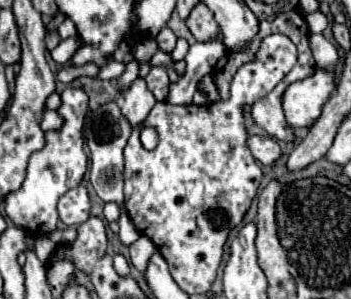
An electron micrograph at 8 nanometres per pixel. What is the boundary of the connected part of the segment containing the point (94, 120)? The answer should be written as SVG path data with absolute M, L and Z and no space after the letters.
M109 101L109 103L99 105L97 109L89 111L85 127L83 127L83 137L91 151L91 185L97 191L97 195L101 197L101 201L105 201L105 203L113 201L119 205L119 209L121 209L119 241L123 247L131 247L141 237L141 233L135 229L135 225L125 209L125 199L123 199L123 149L127 145L131 131L133 131L131 123L125 119L125 115L121 113L121 109L117 107L115 101Z

